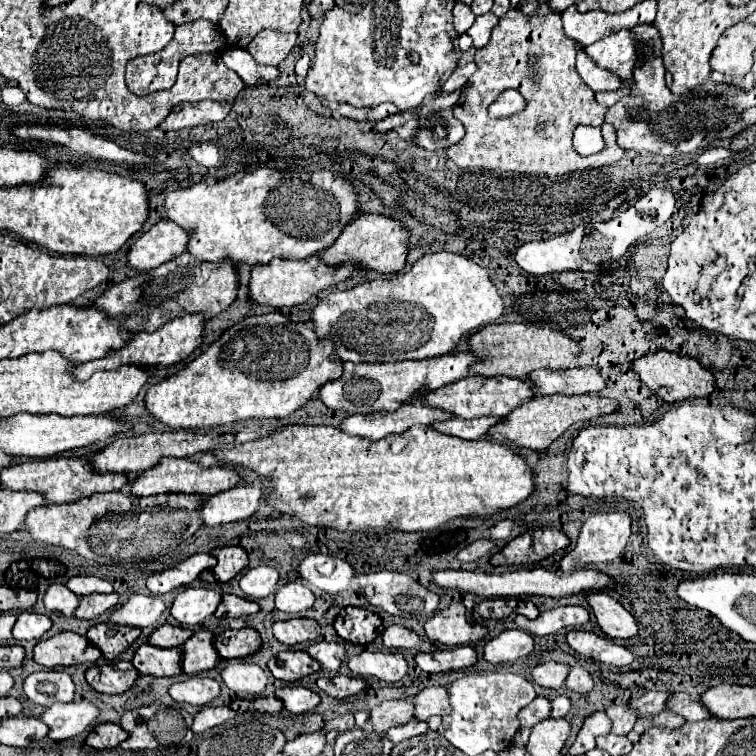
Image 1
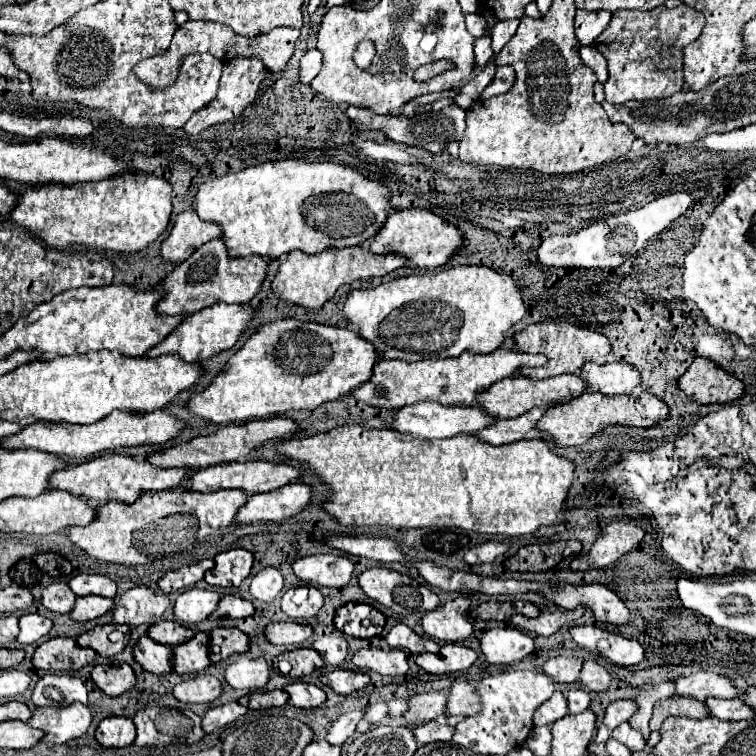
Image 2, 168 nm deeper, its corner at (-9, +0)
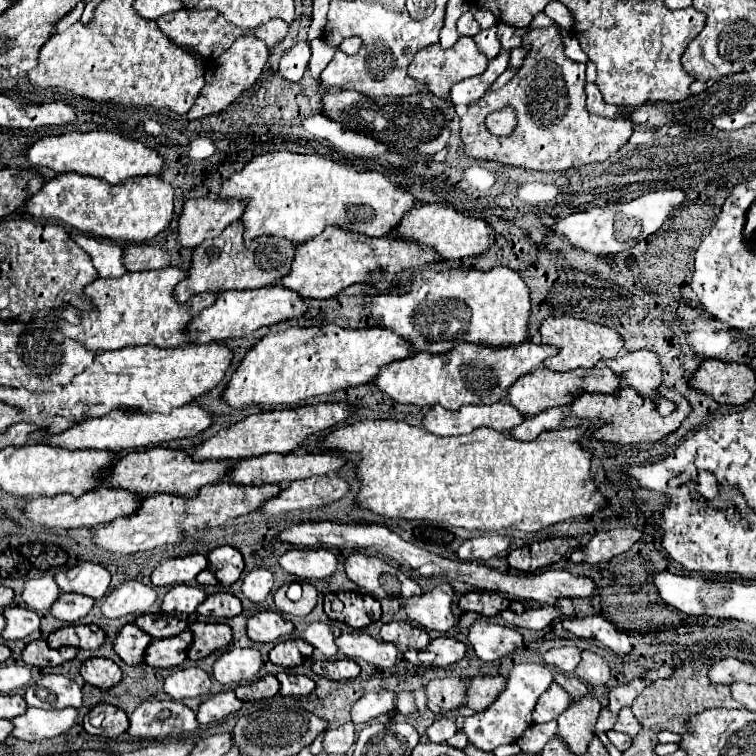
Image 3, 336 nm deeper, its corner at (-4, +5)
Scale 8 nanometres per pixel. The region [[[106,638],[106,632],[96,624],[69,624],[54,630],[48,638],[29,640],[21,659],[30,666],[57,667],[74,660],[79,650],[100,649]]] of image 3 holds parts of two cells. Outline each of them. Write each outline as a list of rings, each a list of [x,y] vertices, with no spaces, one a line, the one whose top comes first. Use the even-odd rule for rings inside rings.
[[[69,624],[48,635],[48,645],[53,649],[72,646],[79,650],[100,649],[106,641],[106,632],[96,624]]]
[[[47,638],[29,640],[22,650],[21,659],[26,665],[45,668],[57,667],[77,657],[79,649],[72,646],[64,646],[61,649],[53,649],[48,645]]]

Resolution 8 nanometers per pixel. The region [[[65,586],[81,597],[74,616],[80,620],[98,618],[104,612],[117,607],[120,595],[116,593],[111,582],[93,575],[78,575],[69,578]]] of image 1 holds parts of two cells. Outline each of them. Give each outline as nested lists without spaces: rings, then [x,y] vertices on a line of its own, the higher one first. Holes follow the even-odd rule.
[[[93,575],[73,576],[73,578],[69,578],[69,580],[65,582],[65,586],[80,597],[95,593],[109,594],[115,592],[111,582],[107,582],[103,580],[102,577]]]
[[[112,592],[89,594],[88,596],[81,597],[79,606],[76,608],[74,616],[80,620],[92,620],[98,618],[104,612],[117,607],[120,595]]]

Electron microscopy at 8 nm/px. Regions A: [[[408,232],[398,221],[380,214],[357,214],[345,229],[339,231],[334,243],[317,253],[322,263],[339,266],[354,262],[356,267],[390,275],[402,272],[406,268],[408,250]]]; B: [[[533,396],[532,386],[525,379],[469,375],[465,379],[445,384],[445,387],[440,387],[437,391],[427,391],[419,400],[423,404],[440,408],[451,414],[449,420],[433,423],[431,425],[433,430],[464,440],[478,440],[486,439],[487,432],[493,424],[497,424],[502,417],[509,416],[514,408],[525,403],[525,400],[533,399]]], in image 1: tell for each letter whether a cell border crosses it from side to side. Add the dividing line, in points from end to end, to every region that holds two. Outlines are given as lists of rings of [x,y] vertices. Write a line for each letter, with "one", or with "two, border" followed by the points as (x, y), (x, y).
A: one
B: two, border (451, 417), (498, 416), (500, 418)

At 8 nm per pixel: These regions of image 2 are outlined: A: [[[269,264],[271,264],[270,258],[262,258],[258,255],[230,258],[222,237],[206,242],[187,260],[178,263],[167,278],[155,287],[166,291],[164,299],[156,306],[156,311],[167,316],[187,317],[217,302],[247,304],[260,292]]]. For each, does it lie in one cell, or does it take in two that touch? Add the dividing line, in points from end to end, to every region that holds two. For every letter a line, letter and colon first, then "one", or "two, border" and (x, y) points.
A: one

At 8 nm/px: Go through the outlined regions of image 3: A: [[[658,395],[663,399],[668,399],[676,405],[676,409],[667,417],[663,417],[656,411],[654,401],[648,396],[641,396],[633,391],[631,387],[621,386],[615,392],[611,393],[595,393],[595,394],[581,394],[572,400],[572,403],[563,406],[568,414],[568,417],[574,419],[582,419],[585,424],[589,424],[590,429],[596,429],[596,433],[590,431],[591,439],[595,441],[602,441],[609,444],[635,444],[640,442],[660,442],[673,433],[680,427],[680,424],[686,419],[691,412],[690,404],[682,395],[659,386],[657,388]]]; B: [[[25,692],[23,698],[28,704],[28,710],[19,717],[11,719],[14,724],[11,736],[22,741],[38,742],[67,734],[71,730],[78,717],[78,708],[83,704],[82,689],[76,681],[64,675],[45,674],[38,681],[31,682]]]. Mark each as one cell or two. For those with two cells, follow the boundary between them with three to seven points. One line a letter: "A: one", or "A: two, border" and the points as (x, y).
A: one
B: two, border (28, 706), (49, 709), (73, 705), (77, 708)

